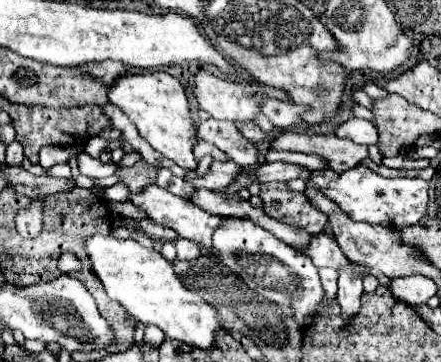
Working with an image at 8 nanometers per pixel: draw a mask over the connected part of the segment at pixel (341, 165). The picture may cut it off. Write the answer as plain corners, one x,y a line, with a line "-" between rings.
283,132
273,142
275,150
291,150
291,152
305,152
305,154
317,154
327,158
329,166
335,172
349,170
351,166
357,166
361,160
365,160
367,146
355,144
351,140
343,140
337,136
319,136
319,134
295,134
295,132

